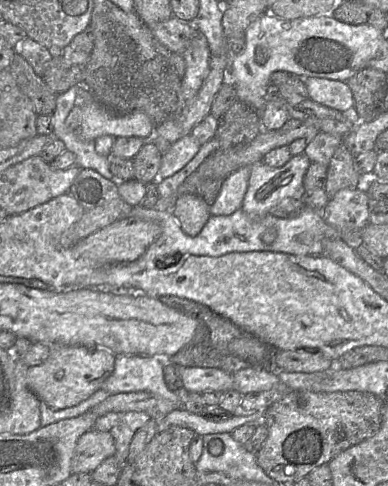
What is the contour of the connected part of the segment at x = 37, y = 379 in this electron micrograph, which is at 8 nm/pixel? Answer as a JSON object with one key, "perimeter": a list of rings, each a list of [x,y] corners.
{"perimeter":[[[51,345],[47,360],[38,366],[28,367],[26,380],[28,387],[39,399],[53,409],[73,407],[101,389],[103,382],[114,370],[116,355],[108,350],[82,345]]]}

